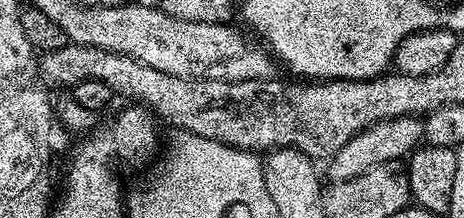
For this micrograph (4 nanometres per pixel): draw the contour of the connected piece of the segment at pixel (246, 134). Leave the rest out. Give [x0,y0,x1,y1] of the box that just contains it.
[41,42,443,162]

